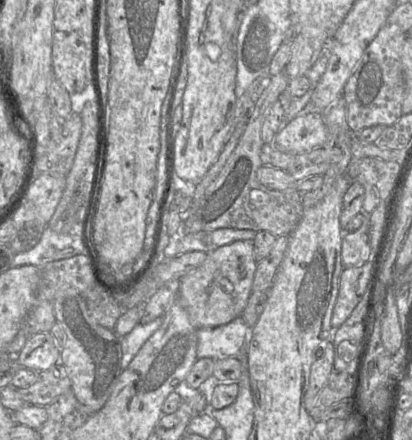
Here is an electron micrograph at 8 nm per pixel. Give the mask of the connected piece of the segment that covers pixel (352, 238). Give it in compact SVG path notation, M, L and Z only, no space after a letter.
M365 214L361 227L355 232L344 232L341 259L344 268L362 266L370 259L369 214Z

